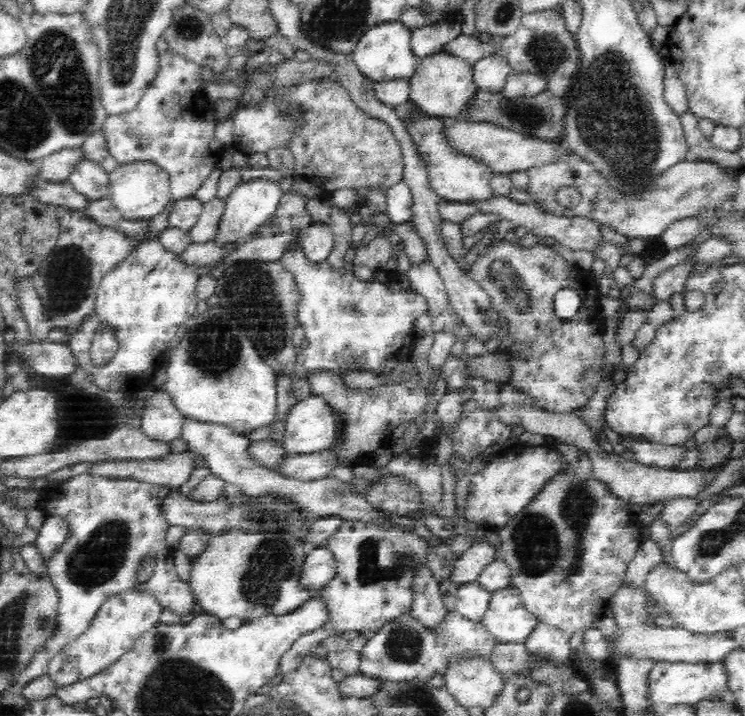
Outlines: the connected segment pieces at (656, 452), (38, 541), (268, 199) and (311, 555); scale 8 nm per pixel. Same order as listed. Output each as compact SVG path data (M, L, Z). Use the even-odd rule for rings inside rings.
M638 442L638 444L628 445L632 447L636 461L668 470L680 470L688 454L688 445L685 443L662 446Z
M45 516L45 520L38 528L34 540L30 542L30 550L34 548L36 558L42 566L50 567L52 560L58 554L60 546L64 544L67 528L60 517Z
M262 176L245 180L226 197L225 214L217 238L235 239L254 231L258 226L276 216L282 206L282 198L284 198L284 192L279 183L271 182L268 178L262 178Z
M319 545L307 548L300 581L308 588L327 586L338 577L338 564L328 547Z

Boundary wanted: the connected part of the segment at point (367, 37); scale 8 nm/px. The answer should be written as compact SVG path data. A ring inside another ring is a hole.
M396 18L378 23L366 29L359 40L358 46L352 55L358 67L365 73L380 80L380 78L394 78L394 76L406 76L410 78L413 66L418 62L408 50L409 31Z

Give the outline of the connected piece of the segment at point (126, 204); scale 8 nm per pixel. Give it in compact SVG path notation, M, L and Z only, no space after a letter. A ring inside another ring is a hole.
M147 161L118 165L110 173L110 189L115 208L128 219L154 219L167 210L172 199L169 174L162 167Z

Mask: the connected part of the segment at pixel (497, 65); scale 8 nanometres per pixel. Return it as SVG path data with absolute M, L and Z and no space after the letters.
M500 53L483 56L471 65L472 81L476 87L488 88L496 92L504 86L510 70L508 59Z

